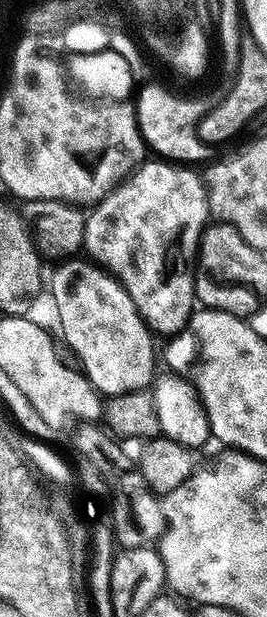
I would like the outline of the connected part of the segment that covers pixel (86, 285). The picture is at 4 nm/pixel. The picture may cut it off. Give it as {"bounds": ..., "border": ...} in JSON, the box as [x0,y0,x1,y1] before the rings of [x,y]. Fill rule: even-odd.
{"bounds":[48,257,156,397],"border":[[[74,257],[55,266],[58,268],[55,269],[54,276],[51,279],[49,276],[48,279],[48,291],[54,294],[54,307],[58,310],[58,323],[62,326],[62,335],[66,338],[67,345],[74,350],[74,355],[78,358],[77,366],[99,396],[109,397],[133,391],[145,391],[156,378],[155,336],[140,317],[132,297],[128,297],[121,283],[93,262],[80,258],[82,257]]]}

